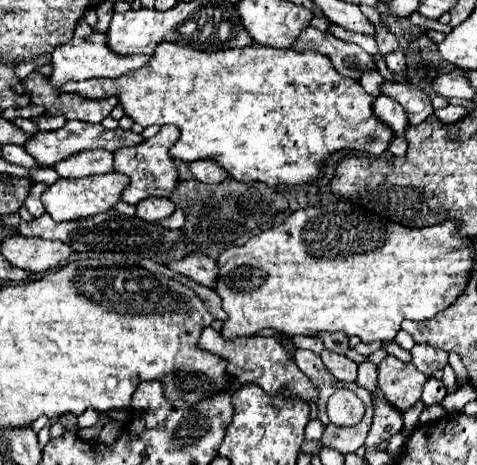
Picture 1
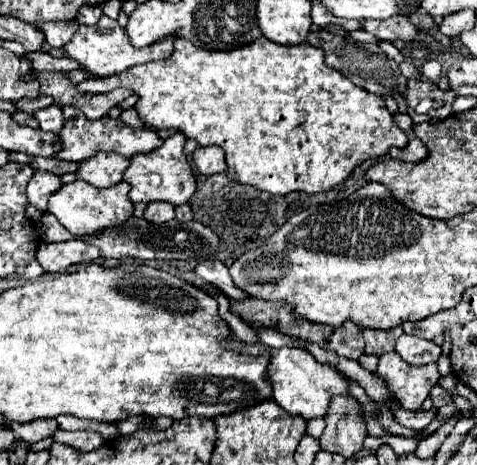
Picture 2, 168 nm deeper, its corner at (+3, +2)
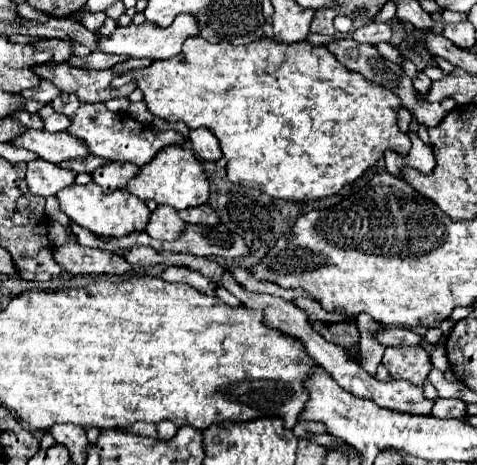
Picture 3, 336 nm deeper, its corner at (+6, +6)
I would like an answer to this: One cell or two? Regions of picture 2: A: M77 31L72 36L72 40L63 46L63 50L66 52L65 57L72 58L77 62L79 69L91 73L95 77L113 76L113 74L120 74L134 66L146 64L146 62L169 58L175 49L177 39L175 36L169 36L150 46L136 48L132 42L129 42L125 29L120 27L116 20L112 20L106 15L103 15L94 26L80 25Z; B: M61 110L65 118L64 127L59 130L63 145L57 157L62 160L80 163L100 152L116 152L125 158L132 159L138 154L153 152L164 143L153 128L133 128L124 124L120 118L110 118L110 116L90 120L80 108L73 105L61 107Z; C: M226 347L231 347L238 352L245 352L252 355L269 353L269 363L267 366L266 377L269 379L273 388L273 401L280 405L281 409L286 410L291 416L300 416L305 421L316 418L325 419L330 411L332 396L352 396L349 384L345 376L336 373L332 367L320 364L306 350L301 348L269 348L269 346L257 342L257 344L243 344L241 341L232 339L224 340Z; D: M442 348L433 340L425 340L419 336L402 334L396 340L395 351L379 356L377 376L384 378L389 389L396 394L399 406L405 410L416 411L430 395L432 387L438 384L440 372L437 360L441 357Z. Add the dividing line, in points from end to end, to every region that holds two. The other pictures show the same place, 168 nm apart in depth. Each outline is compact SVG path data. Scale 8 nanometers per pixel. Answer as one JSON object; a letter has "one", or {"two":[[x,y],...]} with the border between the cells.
{"A":"one","B":"one","C":"one","D":{"two":[[394,351],[406,361],[415,365],[430,361],[435,362]]}}

